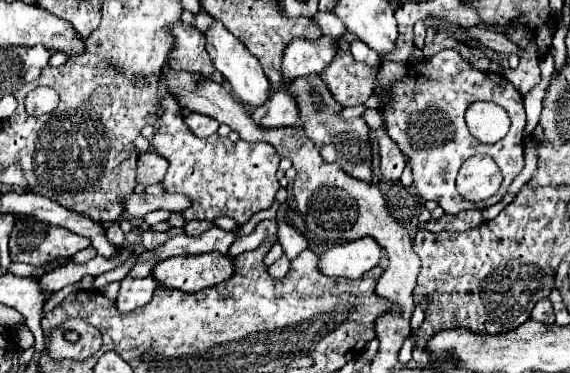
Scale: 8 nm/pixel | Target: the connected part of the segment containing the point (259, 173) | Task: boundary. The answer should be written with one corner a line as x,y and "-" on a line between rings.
173,97
163,99
163,117
159,119
159,129
151,139
155,153
169,161
169,169
161,181
167,193
183,193
191,199
191,207
181,215
185,221
211,221
219,215
227,215
243,225
257,211
269,209
279,191
279,181
275,177
279,167
279,155
271,143
247,143
242,139
232,142
229,137
219,137
217,133
199,139
189,133
189,127
179,115
179,105

